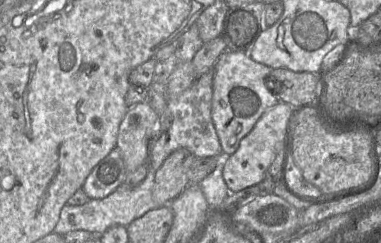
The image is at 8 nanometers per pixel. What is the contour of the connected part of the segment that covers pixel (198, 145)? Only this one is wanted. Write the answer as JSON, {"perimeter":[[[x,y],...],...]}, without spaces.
{"perimeter":[[[213,70],[197,77],[191,87],[177,97],[168,99],[165,111],[159,115],[159,133],[149,142],[148,170],[157,171],[171,153],[179,148],[189,150],[197,158],[215,157],[223,151],[218,139],[212,117],[211,106],[213,97]]]}

